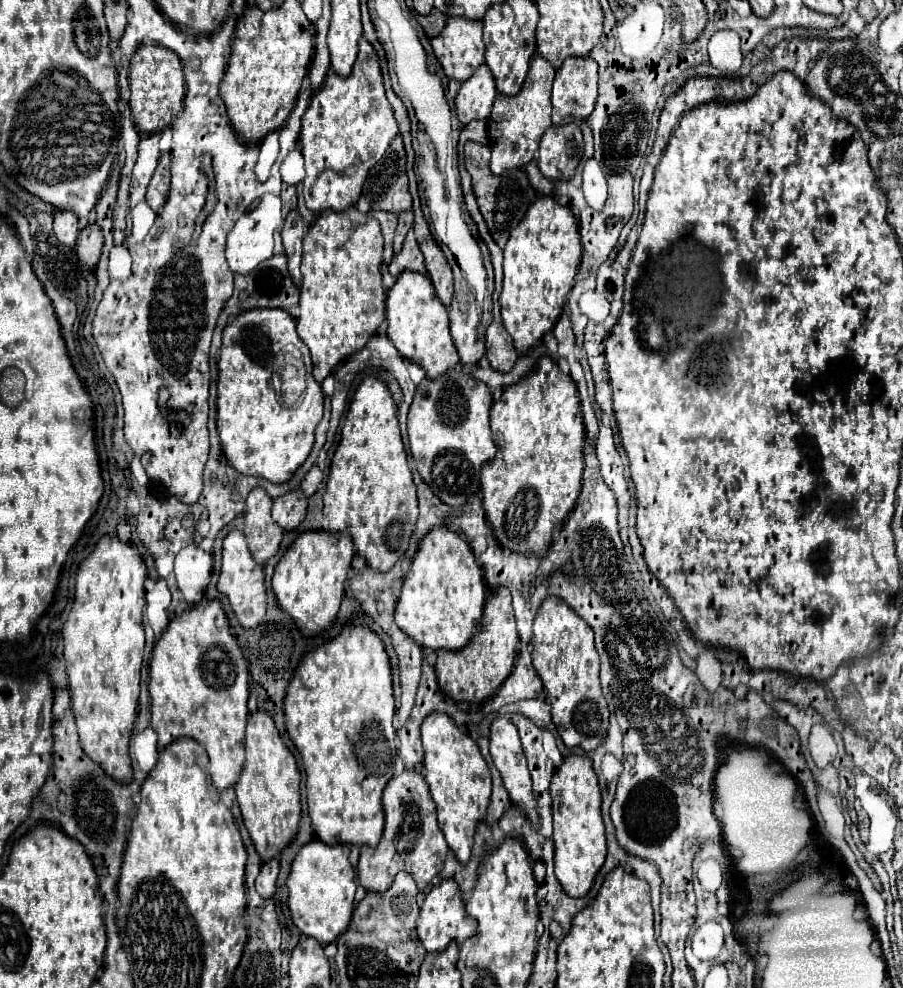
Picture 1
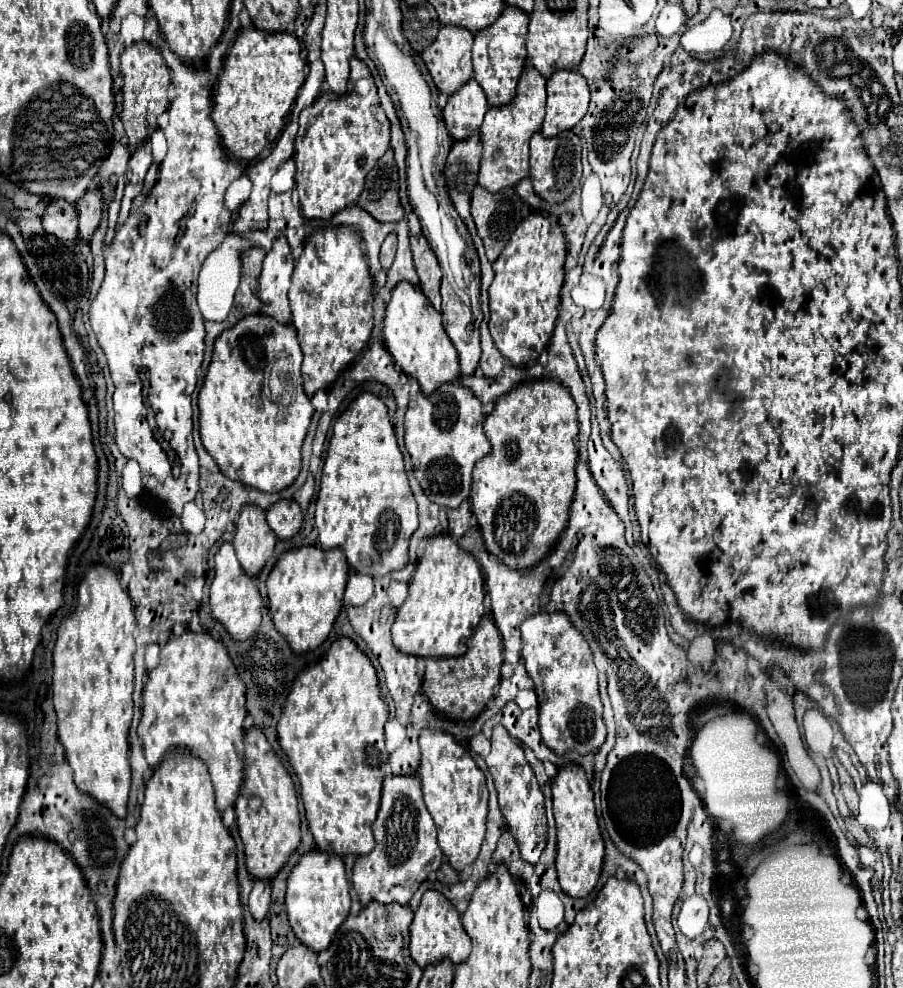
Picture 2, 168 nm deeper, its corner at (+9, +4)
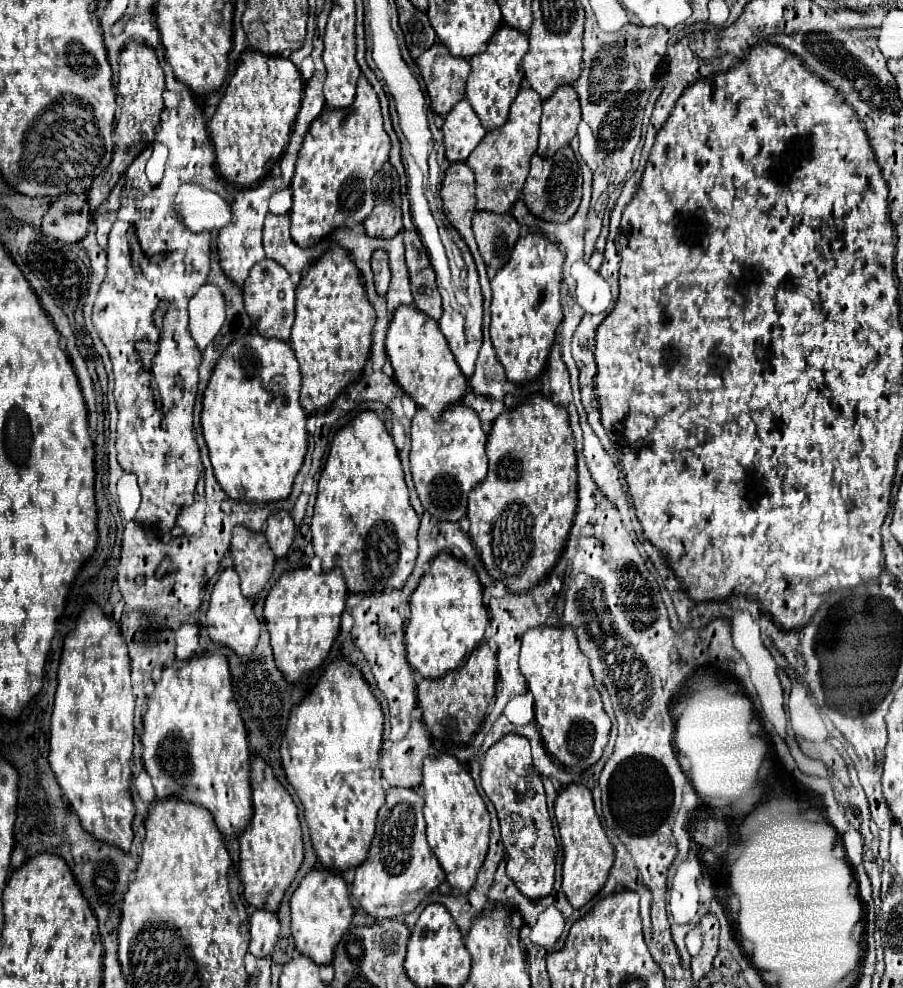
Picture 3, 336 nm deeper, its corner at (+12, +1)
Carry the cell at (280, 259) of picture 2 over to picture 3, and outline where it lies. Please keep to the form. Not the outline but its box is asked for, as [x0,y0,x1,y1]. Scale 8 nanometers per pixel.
[243,259,295,341]

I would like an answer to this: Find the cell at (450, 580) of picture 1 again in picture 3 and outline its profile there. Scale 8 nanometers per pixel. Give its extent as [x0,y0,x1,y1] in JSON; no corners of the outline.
[405,551,487,679]

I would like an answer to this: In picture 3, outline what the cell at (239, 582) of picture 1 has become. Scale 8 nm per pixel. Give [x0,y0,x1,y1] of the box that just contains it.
[207,569,259,657]

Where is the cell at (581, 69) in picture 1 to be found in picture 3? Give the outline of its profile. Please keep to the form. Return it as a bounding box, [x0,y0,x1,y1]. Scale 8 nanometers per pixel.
[537,85,581,157]

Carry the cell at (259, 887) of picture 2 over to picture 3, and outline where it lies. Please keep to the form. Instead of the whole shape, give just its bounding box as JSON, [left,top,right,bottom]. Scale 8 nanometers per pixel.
[249,909,279,957]

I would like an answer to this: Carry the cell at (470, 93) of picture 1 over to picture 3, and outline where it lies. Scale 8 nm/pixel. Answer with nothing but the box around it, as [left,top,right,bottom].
[443,99,487,163]

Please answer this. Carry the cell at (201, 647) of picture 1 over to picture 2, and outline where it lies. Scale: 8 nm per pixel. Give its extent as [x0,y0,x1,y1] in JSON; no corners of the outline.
[138,632,244,812]

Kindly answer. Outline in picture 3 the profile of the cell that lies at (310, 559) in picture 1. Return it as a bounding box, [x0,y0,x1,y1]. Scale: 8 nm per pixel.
[265,569,347,683]

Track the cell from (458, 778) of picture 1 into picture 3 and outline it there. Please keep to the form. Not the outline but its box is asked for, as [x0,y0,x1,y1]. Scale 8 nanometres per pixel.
[423,755,489,893]

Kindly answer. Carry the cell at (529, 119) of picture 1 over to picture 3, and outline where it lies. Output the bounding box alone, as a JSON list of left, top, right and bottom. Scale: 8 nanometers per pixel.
[467,87,541,213]

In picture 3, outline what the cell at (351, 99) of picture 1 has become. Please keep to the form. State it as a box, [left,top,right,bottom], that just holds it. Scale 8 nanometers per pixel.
[291,75,389,247]

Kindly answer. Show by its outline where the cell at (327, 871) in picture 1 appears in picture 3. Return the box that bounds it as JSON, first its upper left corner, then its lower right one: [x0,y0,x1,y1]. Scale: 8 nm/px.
[291,869,355,965]

